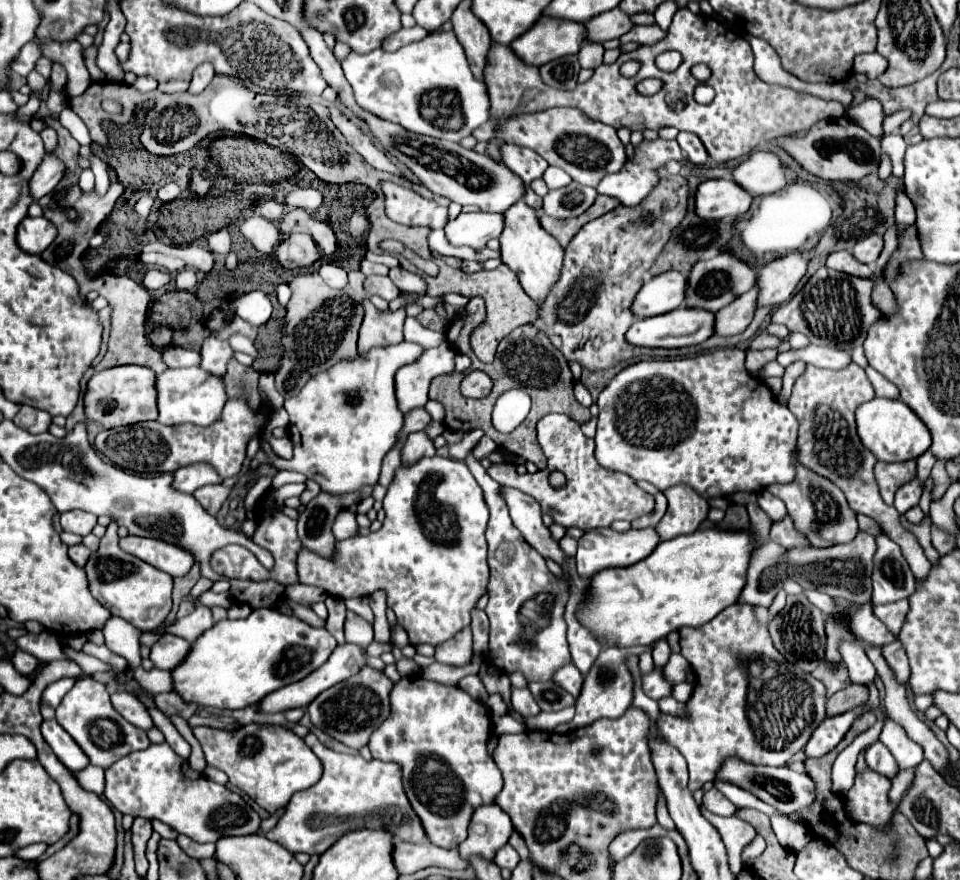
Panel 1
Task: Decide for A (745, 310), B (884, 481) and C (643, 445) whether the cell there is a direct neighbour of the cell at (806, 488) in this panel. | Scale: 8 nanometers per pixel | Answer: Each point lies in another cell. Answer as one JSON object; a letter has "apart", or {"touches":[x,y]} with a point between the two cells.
{"A":"apart","B":"apart","C":{"touches":[793,469]}}

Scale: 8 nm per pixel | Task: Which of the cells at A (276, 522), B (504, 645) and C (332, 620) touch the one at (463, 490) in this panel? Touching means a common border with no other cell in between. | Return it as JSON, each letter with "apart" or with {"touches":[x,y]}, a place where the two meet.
{"A":{"touches":[296,565]},"B":{"touches":[487,520]},"C":{"touches":[336,597]}}

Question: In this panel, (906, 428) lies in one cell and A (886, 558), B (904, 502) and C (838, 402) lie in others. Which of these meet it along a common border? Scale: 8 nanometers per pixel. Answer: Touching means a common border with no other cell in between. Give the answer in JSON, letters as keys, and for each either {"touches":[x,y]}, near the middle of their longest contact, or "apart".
{"A":"apart","B":"apart","C":{"touches":[856,430]}}

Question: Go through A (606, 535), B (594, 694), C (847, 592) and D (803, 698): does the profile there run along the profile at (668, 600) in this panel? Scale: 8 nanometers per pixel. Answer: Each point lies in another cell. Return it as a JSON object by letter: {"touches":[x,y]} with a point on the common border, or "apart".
{"A":{"touches":[625,566]},"B":{"touches":[627,646]},"C":{"touches":[745,574]},"D":{"touches":[708,621]}}

